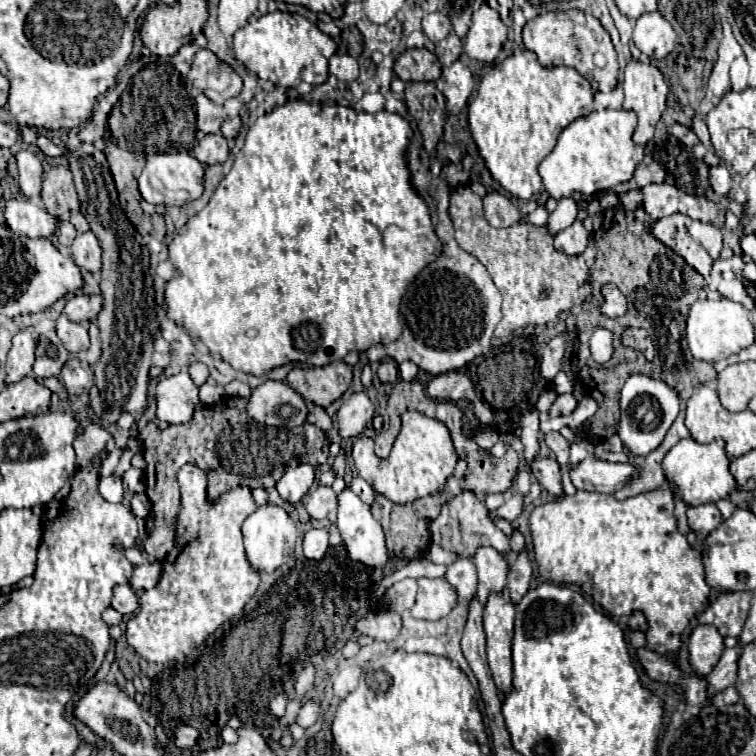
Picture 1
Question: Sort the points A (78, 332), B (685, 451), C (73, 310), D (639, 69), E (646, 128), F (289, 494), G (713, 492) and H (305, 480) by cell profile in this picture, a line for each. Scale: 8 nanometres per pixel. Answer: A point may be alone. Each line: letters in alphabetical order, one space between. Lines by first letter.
A
B G
C
D E
F H

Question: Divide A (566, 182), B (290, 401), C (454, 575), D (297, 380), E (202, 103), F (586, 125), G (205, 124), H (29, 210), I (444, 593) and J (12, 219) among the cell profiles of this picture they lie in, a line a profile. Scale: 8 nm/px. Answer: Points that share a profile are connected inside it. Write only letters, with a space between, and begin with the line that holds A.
A F
B
C
D
E G
H J
I

